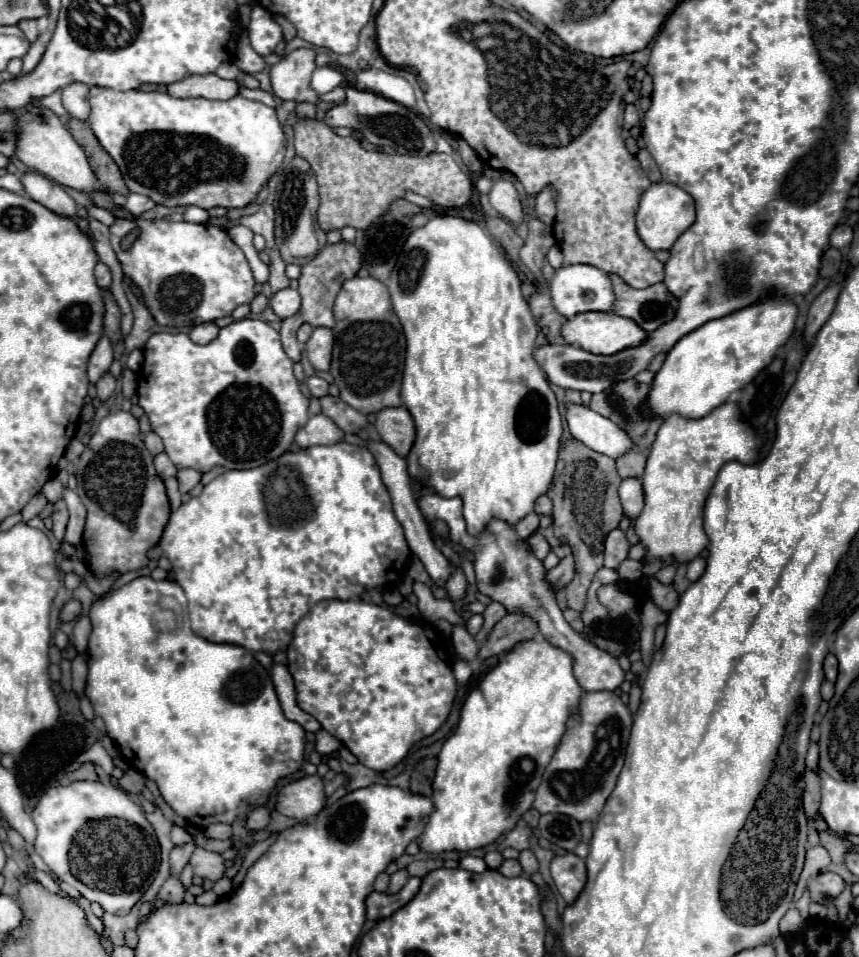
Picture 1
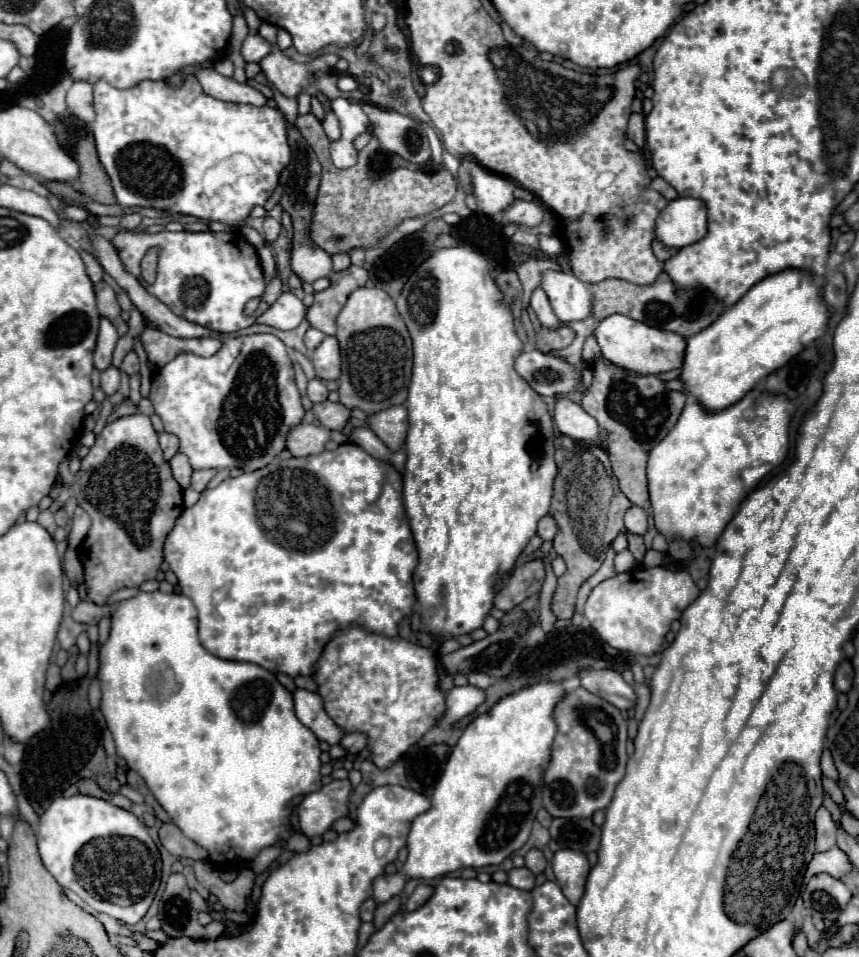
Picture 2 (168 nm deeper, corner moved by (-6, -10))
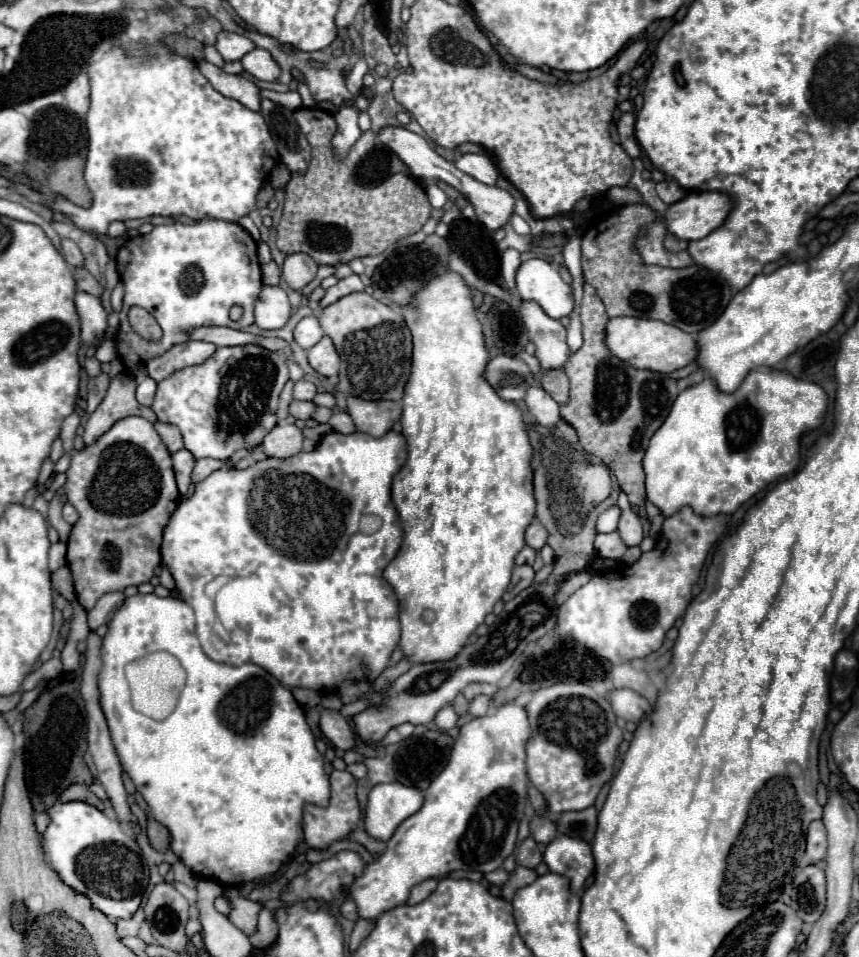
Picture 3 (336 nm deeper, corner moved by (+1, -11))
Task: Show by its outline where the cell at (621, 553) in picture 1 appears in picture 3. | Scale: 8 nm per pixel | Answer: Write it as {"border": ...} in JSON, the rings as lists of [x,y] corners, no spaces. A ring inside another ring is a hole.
{"border":[[[609,507],[607,511],[603,511],[597,519],[597,531],[599,533],[611,533],[617,529],[617,521],[619,521],[619,509],[617,507]]]}

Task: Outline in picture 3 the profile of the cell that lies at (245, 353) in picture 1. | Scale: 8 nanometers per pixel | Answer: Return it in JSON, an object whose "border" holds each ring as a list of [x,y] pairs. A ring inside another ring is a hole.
{"border":[[[255,343],[239,347],[219,347],[205,363],[179,369],[171,373],[167,379],[159,381],[151,409],[155,411],[157,421],[179,427],[185,449],[191,451],[195,459],[211,457],[225,461],[239,449],[253,451],[255,447],[259,447],[263,443],[263,437],[277,425],[279,395],[287,379],[287,361],[279,357],[279,353],[275,351],[269,351]]]}

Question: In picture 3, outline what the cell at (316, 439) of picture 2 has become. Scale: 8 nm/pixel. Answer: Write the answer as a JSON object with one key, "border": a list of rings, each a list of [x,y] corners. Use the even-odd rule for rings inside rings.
{"border":[[[279,423],[275,425],[263,439],[261,447],[269,457],[293,457],[303,451],[303,433],[297,429],[297,425]]]}

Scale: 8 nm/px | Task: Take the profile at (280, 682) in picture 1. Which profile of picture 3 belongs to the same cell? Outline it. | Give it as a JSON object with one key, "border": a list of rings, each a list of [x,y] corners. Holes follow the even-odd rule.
{"border":[[[319,707],[319,727],[323,731],[323,735],[339,749],[347,751],[347,749],[353,749],[355,747],[355,739],[353,739],[353,733],[351,733],[351,727],[349,723],[345,721],[345,717],[339,713],[339,711],[333,711],[333,709],[325,709],[325,707]]]}

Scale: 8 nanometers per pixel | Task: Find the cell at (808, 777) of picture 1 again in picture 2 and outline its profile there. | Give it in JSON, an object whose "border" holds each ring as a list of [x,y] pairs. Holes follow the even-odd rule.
{"border":[[[824,806],[816,812],[814,826],[816,826],[816,850],[826,852],[834,848],[836,846],[836,826],[832,822],[830,812]]]}

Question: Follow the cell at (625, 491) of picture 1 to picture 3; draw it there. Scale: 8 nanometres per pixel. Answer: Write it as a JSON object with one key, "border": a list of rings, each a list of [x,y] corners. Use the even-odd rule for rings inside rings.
{"border":[[[621,493],[619,495],[619,501],[617,501],[617,507],[621,509],[621,519],[619,519],[619,535],[623,539],[623,543],[627,547],[633,547],[633,545],[639,545],[641,539],[643,539],[643,527],[641,527],[641,519],[637,517],[637,513],[631,509],[629,501],[627,501],[627,495]]]}

